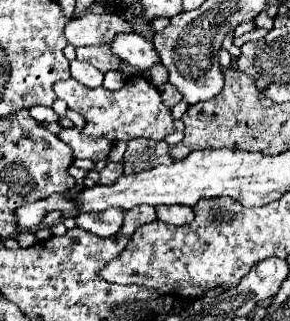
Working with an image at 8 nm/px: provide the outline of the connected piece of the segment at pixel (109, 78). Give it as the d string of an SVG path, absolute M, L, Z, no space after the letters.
M108 71L104 75L103 86L104 88L112 91L119 90L124 86L125 79L122 74L118 71Z

